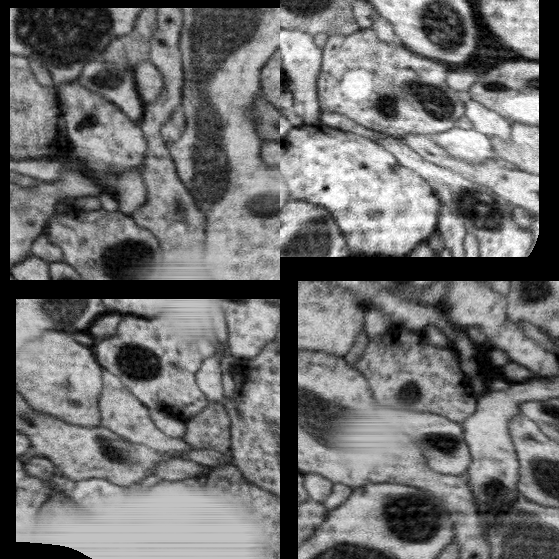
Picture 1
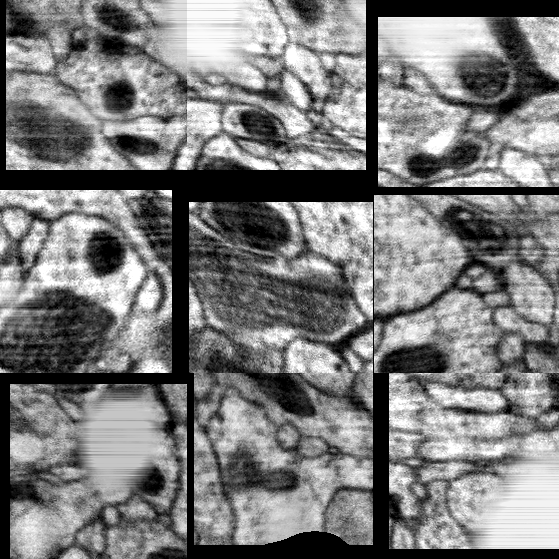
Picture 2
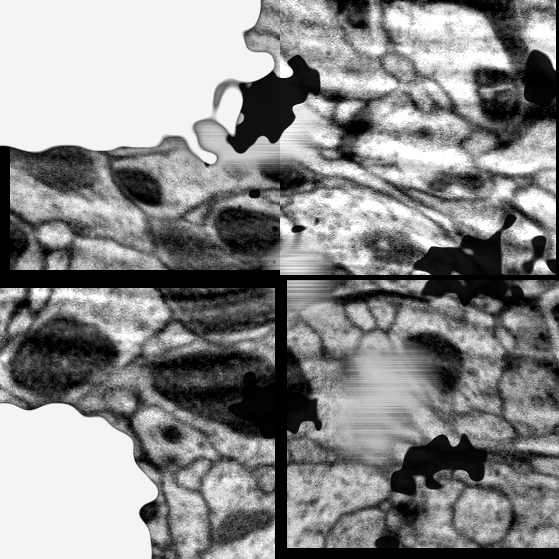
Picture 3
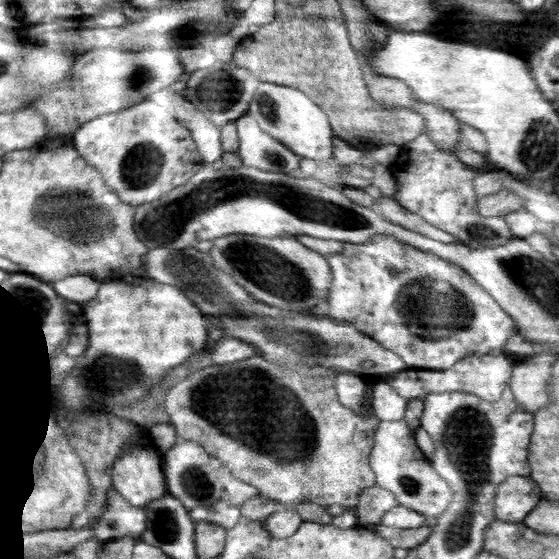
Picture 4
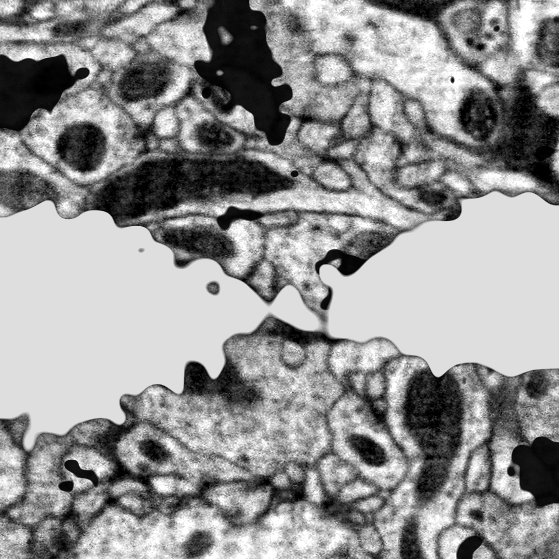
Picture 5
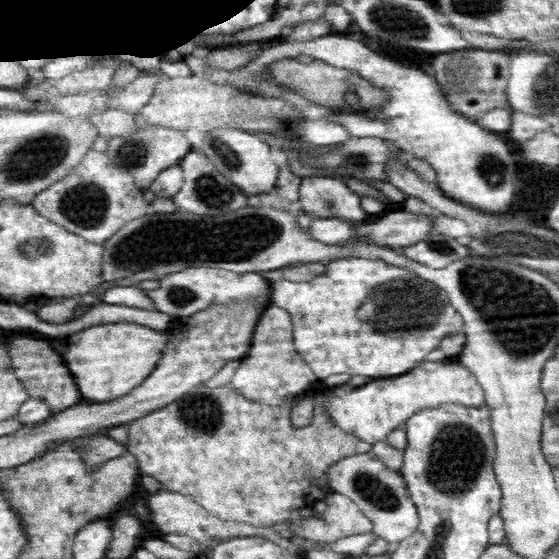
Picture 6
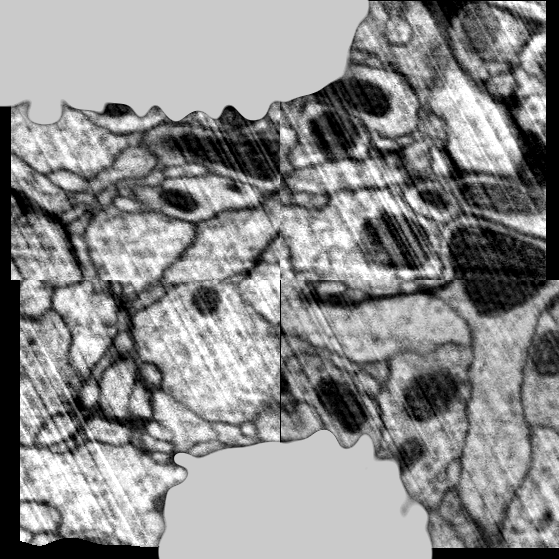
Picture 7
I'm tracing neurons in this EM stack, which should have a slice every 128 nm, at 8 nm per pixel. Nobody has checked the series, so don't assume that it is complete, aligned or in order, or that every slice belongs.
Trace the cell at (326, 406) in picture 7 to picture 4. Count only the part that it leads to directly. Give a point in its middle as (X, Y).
(401, 466)

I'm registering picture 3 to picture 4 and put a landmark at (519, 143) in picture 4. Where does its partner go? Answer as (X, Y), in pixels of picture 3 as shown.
(488, 106)

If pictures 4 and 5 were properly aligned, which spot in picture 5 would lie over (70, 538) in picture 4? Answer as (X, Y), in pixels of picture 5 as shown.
(29, 518)

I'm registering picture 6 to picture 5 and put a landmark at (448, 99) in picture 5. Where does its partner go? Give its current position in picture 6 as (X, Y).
(454, 144)

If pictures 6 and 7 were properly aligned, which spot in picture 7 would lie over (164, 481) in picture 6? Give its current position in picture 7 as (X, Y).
(158, 369)

